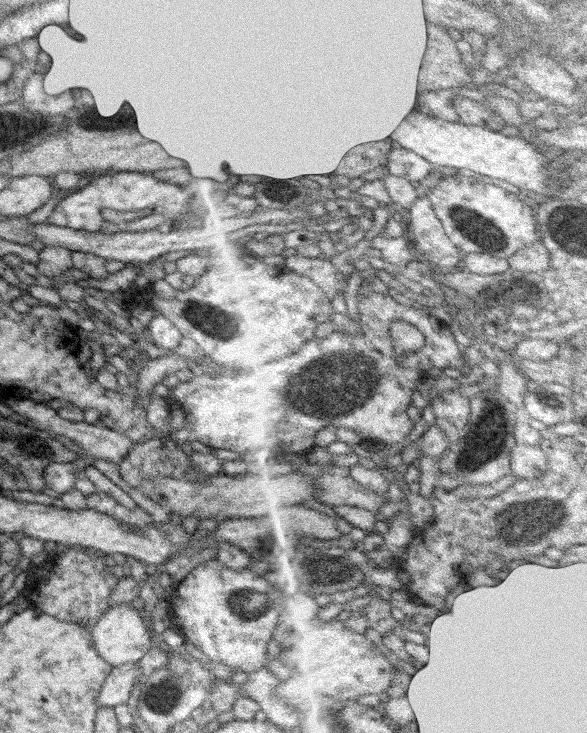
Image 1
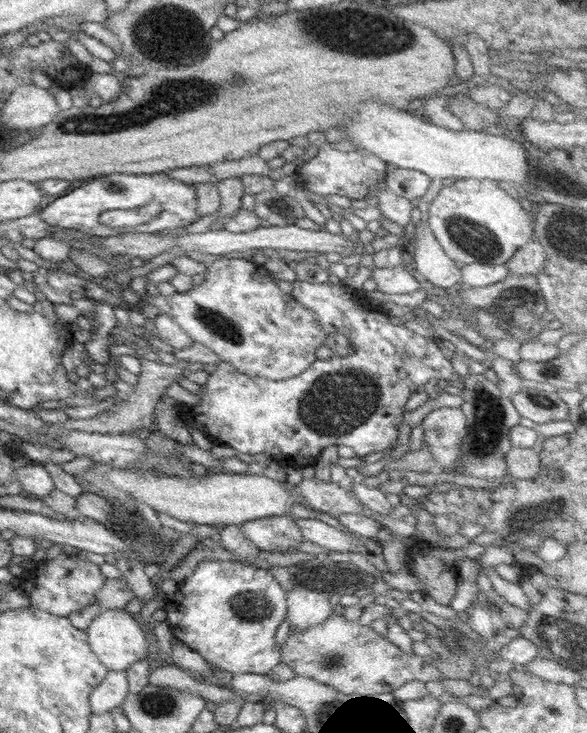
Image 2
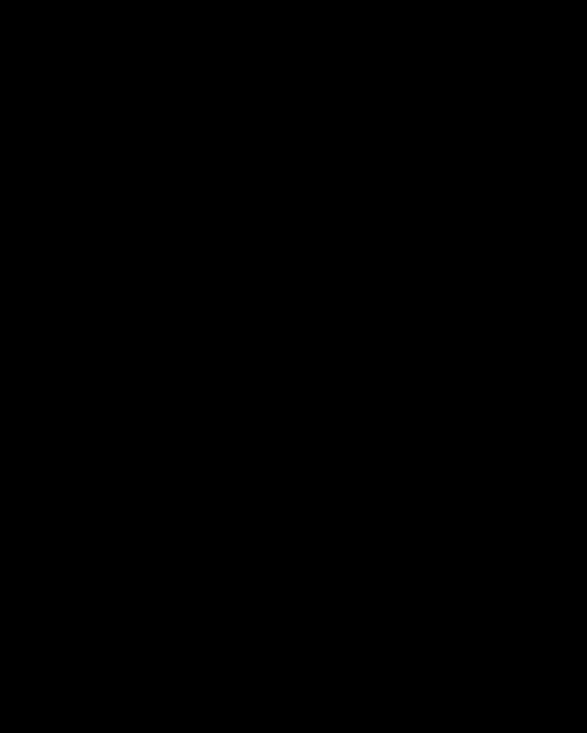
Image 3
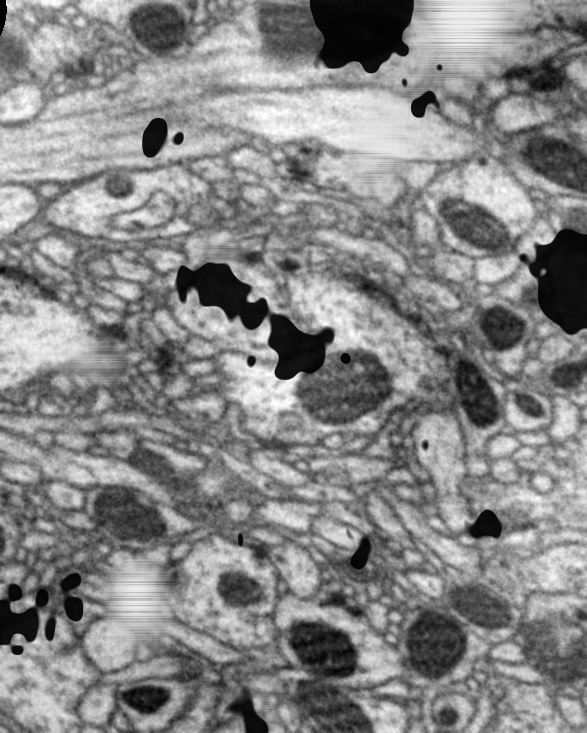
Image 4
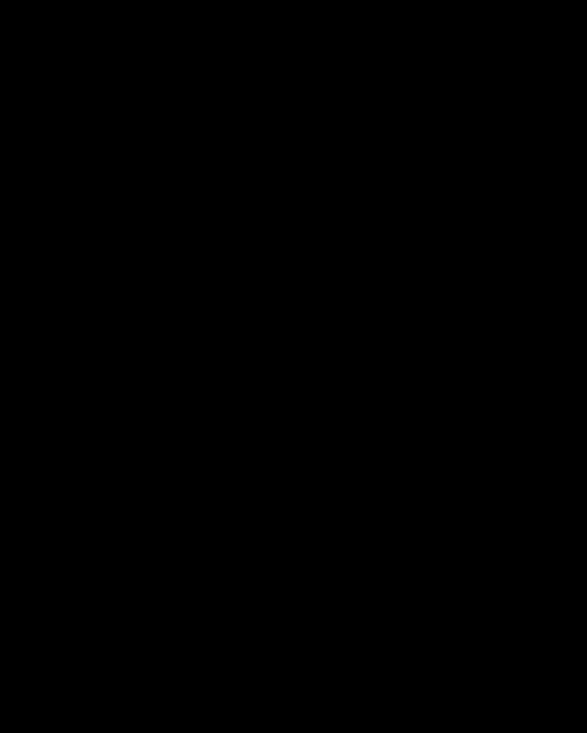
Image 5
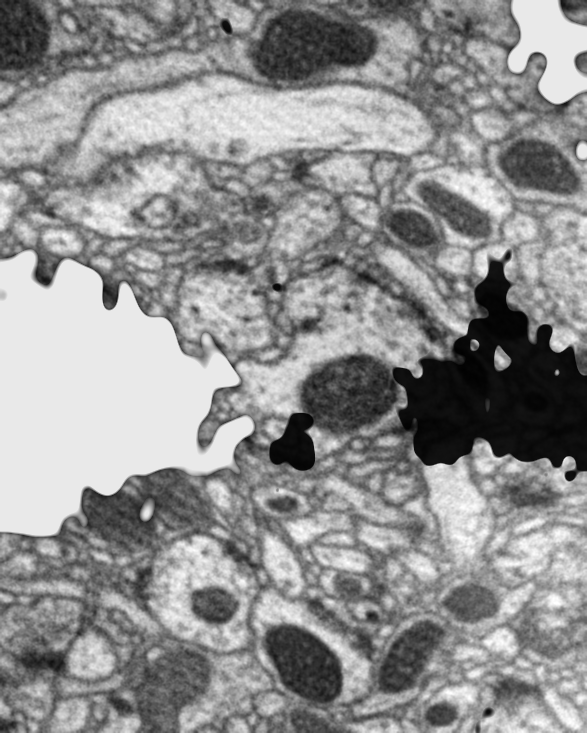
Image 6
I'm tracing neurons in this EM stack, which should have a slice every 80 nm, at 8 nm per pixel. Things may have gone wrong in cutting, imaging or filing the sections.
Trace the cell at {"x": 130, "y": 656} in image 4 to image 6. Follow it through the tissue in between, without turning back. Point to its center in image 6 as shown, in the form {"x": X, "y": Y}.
{"x": 90, "y": 657}

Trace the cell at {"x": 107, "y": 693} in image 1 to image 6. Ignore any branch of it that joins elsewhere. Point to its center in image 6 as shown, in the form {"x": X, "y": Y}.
{"x": 71, "y": 716}

